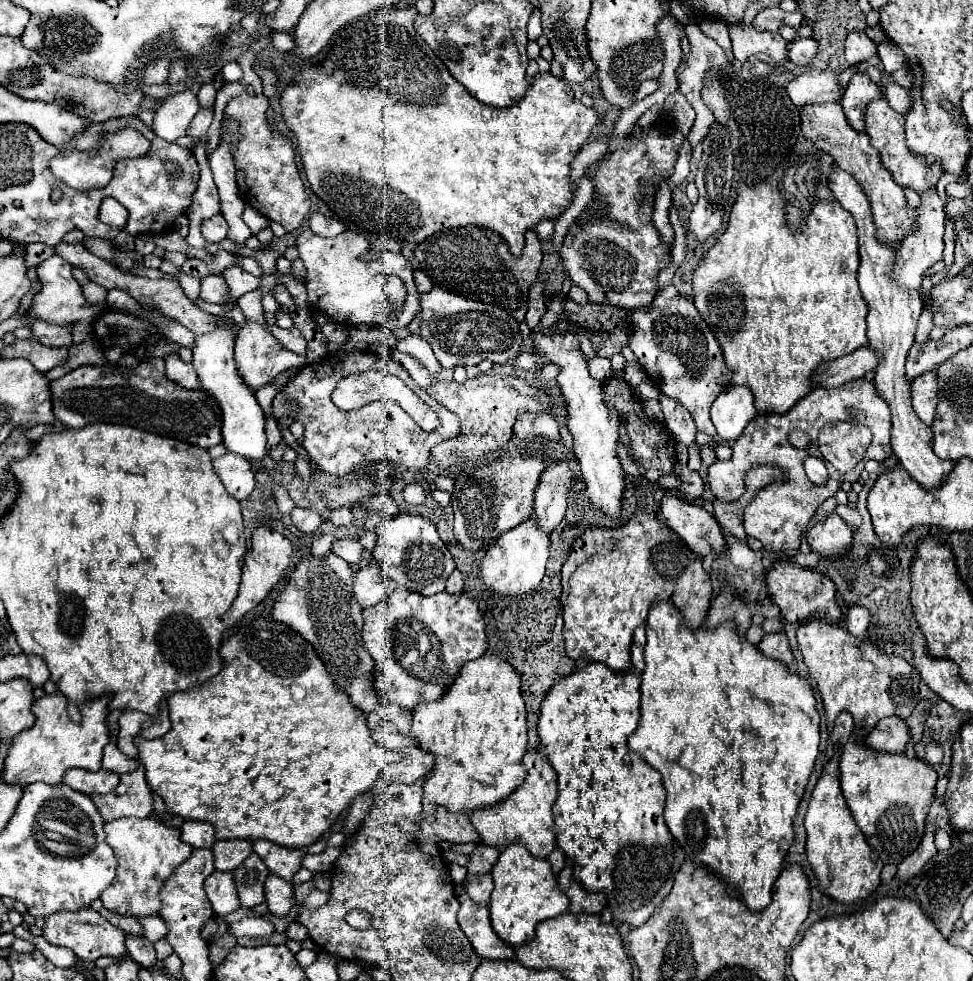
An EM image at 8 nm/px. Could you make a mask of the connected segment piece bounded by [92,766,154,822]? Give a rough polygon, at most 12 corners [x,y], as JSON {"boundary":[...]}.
{"boundary":[[142,766],[122,774],[110,794],[94,794],[106,822],[152,816]]}

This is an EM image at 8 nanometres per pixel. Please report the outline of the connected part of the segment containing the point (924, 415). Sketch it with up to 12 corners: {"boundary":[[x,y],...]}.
{"boundary":[[934,372],[912,380],[918,418],[930,426],[936,416],[938,382]]}

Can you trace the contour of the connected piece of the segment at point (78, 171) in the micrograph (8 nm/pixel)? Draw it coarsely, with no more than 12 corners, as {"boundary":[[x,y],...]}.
{"boundary":[[134,128],[104,134],[92,152],[64,152],[50,170],[70,188],[102,188],[114,164],[150,142]]}

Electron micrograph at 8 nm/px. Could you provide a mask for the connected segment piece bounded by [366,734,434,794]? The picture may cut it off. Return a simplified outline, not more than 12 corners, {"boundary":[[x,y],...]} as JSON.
{"boundary":[[398,734],[390,748],[402,748],[400,762],[390,764],[372,790],[390,784],[410,786],[434,768],[434,754],[412,736]]}

